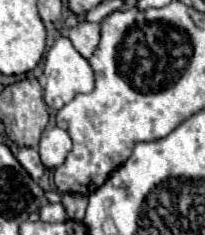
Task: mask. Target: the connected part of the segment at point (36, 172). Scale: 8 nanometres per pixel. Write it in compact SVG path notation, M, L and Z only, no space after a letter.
M20 148L18 154L16 154L16 158L18 158L18 162L24 166L24 170L34 180L38 180L44 174L44 166L40 162L40 156L38 156L38 150L36 148Z

